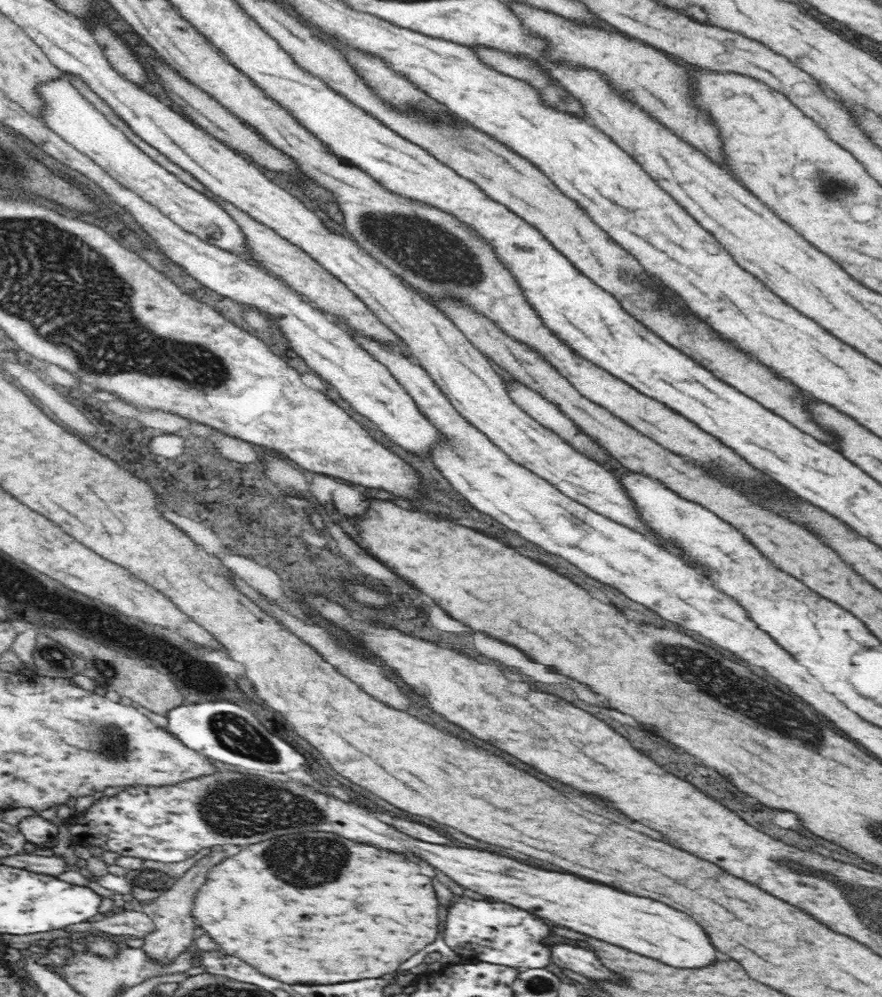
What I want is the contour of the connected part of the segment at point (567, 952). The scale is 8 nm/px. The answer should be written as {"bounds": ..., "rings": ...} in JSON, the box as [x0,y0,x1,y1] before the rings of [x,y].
{"bounds":[550,944,610,980],"rings":[[[556,944],[551,948],[553,952],[550,960],[560,968],[578,972],[594,980],[610,980],[610,972],[606,972],[606,968],[598,964],[598,956],[594,956],[594,952],[588,952],[584,948],[570,946],[570,944]]]}

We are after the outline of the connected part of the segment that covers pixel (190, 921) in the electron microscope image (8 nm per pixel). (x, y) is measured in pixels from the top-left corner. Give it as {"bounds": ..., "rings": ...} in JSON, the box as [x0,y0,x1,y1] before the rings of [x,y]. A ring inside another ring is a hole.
{"bounds":[137,850,225,966],"rings":[[[211,850],[208,856],[204,856],[203,859],[200,857],[198,863],[189,868],[170,890],[164,890],[164,894],[159,898],[137,906],[155,925],[155,929],[145,936],[142,946],[143,952],[146,952],[152,964],[162,964],[162,966],[172,964],[182,952],[194,947],[194,929],[198,926],[193,918],[195,895],[206,882],[209,870],[225,858],[224,851]]]}

